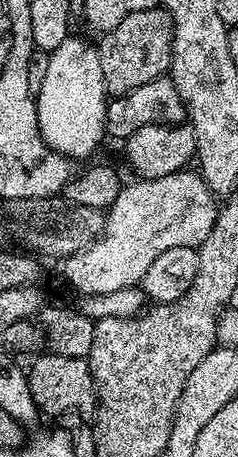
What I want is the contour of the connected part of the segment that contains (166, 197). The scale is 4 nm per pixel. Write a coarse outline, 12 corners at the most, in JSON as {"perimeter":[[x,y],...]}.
{"perimeter":[[184,169],[122,186],[96,243],[64,260],[85,297],[134,288],[200,246],[219,207]]}

